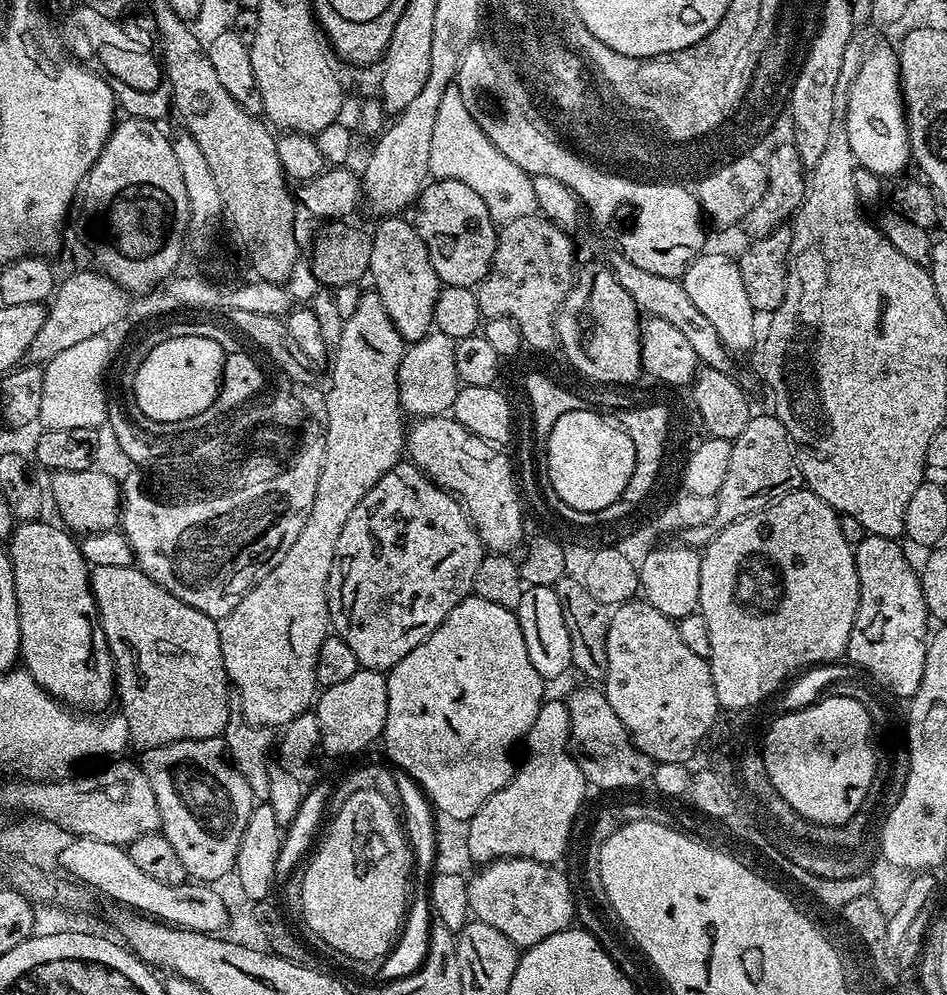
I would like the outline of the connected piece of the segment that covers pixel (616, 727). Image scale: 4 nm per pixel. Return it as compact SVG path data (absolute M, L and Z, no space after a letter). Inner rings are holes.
M596 686L576 688L566 696L570 722L571 743L580 761L585 781L596 788L636 788L652 779L654 762L628 737L628 732L618 722L610 702Z

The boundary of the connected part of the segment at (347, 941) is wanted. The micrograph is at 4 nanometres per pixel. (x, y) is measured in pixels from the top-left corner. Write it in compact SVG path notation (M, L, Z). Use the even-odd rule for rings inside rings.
M370 790L350 794L350 798L346 798L346 802L335 811L336 817L332 821L329 819L326 824L328 833L324 832L319 837L310 859L303 865L304 876L299 877L299 915L304 916L305 926L322 943L329 944L349 961L362 959L376 962L392 951L409 910L408 879L410 882L414 876L412 849L409 848L408 837L397 809L392 808L390 802L382 798L382 794Z

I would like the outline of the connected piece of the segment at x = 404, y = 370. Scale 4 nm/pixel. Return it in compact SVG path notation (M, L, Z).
M435 330L423 336L421 340L411 341L405 347L396 373L400 407L409 417L443 416L451 409L454 398L462 387L458 378L458 366L454 366L455 349L456 341Z

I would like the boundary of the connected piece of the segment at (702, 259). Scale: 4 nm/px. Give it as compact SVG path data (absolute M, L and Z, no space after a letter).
M701 252L684 271L682 283L686 294L690 294L690 302L694 302L694 306L698 306L699 312L708 319L710 326L714 326L718 338L729 353L751 350L752 343L755 340L757 343L758 340L758 332L757 336L755 332L758 313L746 295L739 263L733 257L731 260L724 252Z

